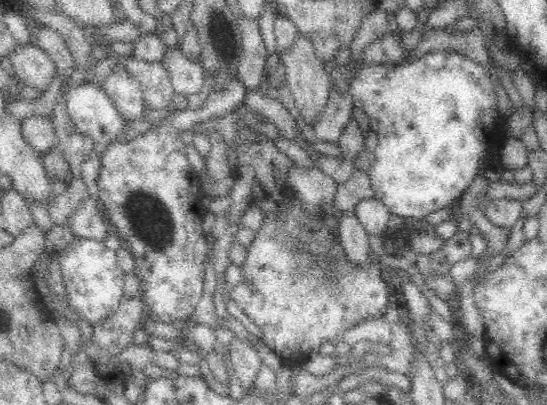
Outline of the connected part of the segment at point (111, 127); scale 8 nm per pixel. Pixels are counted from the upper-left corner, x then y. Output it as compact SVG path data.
M88 83L68 87L63 94L65 99L65 113L77 133L91 137L96 146L114 146L113 139L127 129L125 120L121 118L119 110L106 94L106 91L97 83Z

